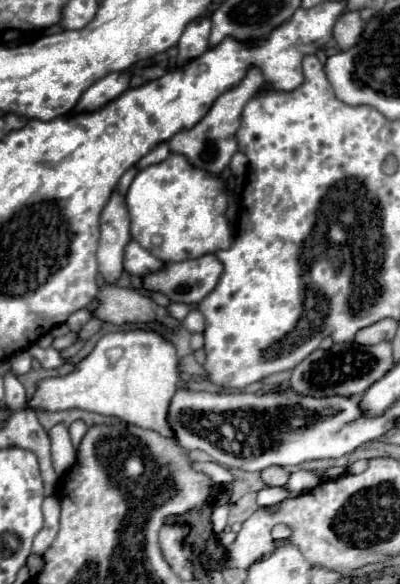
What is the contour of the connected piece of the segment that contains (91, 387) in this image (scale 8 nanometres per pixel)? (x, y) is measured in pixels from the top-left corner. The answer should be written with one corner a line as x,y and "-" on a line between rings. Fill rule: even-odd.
139,328
111,332
99,338
93,352
75,364
73,372
41,380
31,400
27,400
27,408
43,412
79,408
85,412
115,416
141,428
151,428
161,436
173,436
167,424
167,408
177,392
177,362
179,358
175,346
161,332

